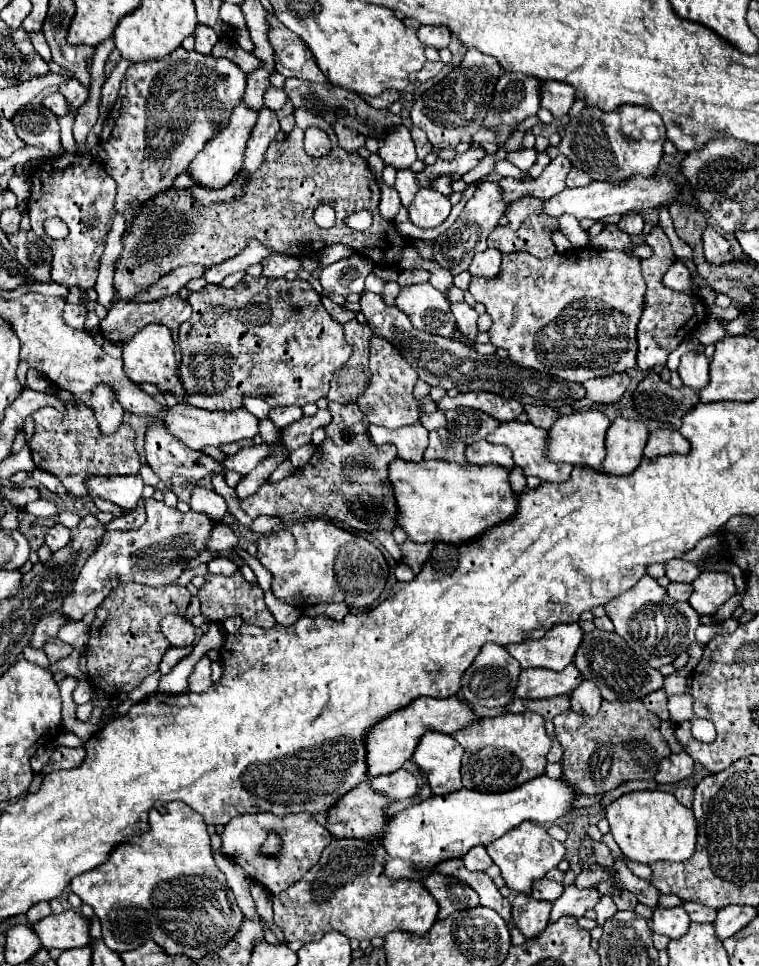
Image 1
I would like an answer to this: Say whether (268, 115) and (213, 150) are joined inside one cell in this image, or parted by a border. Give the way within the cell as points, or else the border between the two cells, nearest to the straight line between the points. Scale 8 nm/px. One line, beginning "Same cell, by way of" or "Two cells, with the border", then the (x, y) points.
Two cells, with the border (242, 173), (245, 159), (245, 150), (247, 149), (247, 144), (249, 138), (251, 137), (252, 131), (256, 126), (259, 117), (259, 112)

